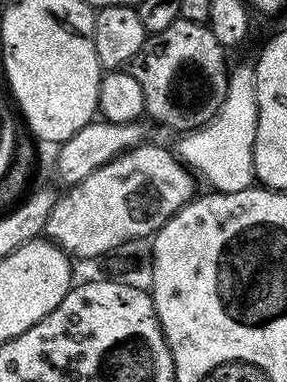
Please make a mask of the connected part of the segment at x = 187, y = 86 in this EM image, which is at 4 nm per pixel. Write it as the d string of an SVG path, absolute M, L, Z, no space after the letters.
M177 20L168 26L168 30L160 30L147 35L140 54L132 62L132 71L136 82L140 82L144 89L145 115L151 116L158 124L171 128L177 134L185 134L202 128L207 122L213 120L226 97L226 91L230 85L228 67L226 68L227 49L210 32L205 24Z

